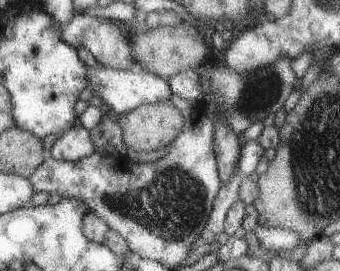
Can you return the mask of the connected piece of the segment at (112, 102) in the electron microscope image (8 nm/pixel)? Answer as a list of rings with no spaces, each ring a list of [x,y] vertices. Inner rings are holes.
[[[98,66],[96,69],[91,68],[88,73],[91,86],[89,89],[101,99],[102,106],[113,116],[126,114],[142,105],[167,101],[171,95],[166,78],[156,76],[140,67],[119,71]]]

